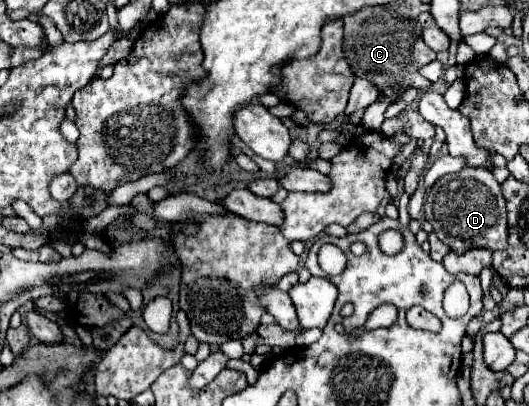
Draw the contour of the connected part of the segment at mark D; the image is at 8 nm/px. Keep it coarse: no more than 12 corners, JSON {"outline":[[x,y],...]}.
{"outline":[[484,167],[444,175],[424,213],[456,253],[506,249],[506,203]]}

